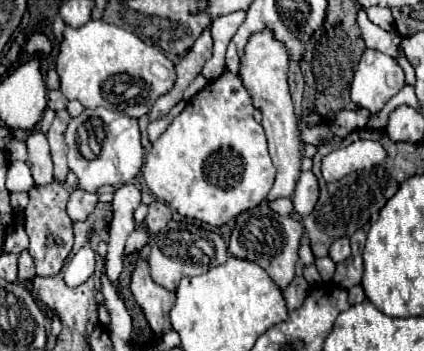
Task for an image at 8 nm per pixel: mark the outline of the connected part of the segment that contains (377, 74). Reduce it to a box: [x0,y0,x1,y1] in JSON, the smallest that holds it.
[351,49,405,111]

